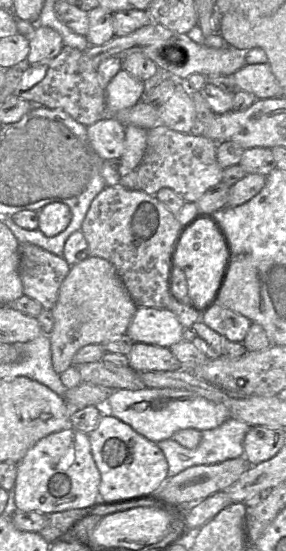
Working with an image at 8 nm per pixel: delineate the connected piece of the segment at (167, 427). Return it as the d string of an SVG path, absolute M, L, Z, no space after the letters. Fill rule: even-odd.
M174 388L118 389L111 393L104 410L154 443L170 439L182 429L214 429L231 418L223 404L211 402L188 390Z

